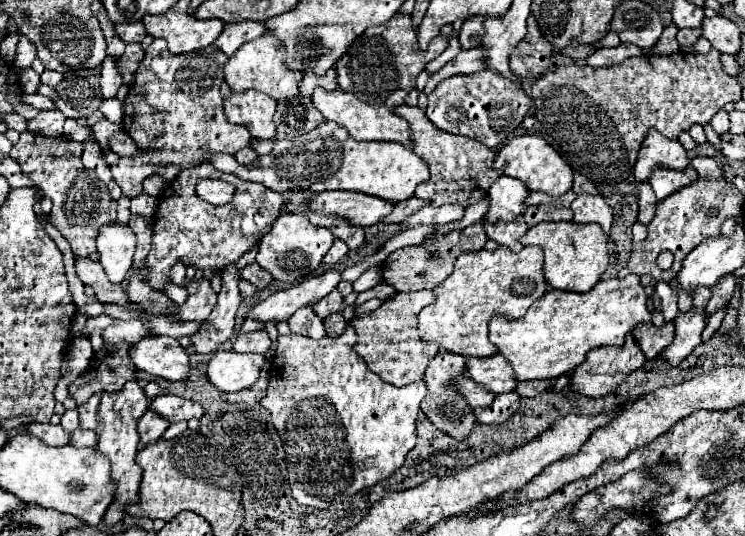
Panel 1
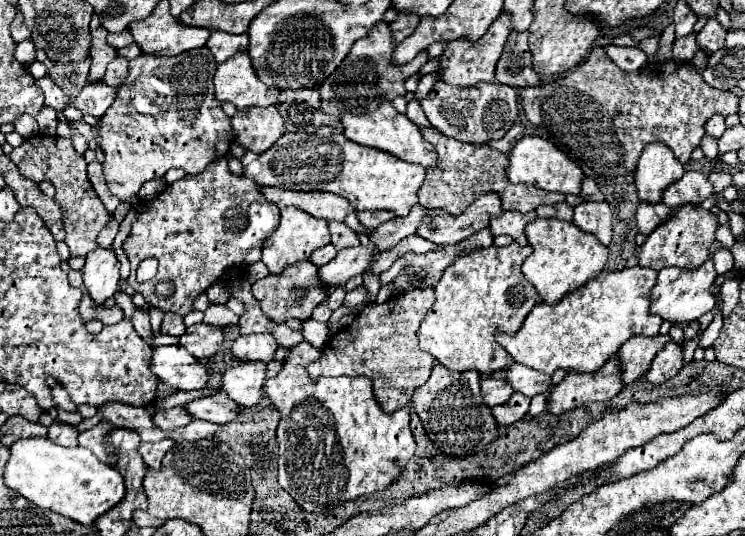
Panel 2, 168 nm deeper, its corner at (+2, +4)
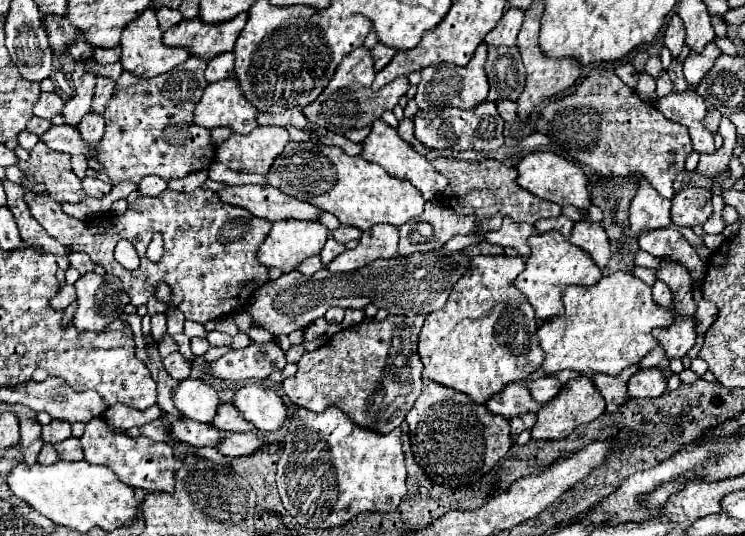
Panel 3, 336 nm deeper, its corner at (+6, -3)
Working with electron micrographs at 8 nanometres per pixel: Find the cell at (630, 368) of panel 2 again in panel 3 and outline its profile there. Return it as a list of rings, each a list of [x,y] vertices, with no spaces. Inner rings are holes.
[[[632,366],[622,370],[618,376],[604,376],[604,378],[594,378],[596,388],[600,390],[600,394],[606,400],[606,412],[616,412],[622,402],[626,400],[626,386],[630,376],[634,376],[636,372],[640,372],[640,366]]]

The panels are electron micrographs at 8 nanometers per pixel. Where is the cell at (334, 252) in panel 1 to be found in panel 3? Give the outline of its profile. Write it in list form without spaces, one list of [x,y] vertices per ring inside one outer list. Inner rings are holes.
[[[318,256],[306,258],[306,260],[304,260],[304,264],[300,264],[300,266],[298,266],[298,270],[300,270],[302,274],[306,274],[306,276],[310,276],[310,274],[314,274],[314,272],[322,270],[322,268],[324,268],[324,264],[322,264],[322,260],[320,260]]]

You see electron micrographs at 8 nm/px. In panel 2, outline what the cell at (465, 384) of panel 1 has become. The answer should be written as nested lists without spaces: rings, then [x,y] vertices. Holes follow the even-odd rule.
[[[496,377],[482,379],[482,397],[484,397],[484,403],[490,407],[508,403],[508,399],[514,393],[516,391],[510,387],[510,383],[506,379],[496,379]]]

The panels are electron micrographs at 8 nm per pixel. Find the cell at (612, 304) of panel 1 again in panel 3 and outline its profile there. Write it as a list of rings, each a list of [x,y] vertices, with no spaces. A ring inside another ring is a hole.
[[[616,272],[604,276],[598,284],[588,288],[568,286],[562,294],[562,300],[566,312],[562,316],[554,316],[552,320],[546,320],[536,330],[540,348],[544,350],[544,362],[540,368],[546,374],[556,374],[558,370],[576,370],[580,374],[598,374],[598,372],[618,374],[620,370],[638,364],[652,348],[658,346],[658,340],[652,336],[654,328],[666,328],[672,322],[670,312],[654,304],[652,288],[644,284],[640,278],[632,276],[630,272]]]

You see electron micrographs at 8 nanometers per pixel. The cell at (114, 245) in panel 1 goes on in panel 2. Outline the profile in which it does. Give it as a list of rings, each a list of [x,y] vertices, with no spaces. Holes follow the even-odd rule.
[[[94,249],[86,255],[86,265],[82,269],[84,285],[94,301],[94,305],[104,305],[116,291],[120,281],[120,261],[112,249]]]

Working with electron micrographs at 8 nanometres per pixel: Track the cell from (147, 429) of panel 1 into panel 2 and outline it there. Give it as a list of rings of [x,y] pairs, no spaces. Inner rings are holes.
[[[176,407],[176,409],[168,409],[164,413],[156,413],[154,415],[154,423],[156,427],[160,427],[162,431],[168,429],[176,429],[176,427],[184,427],[192,421],[192,415],[184,409],[184,407]]]

